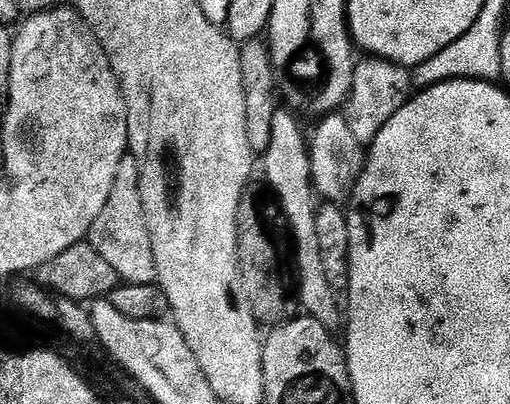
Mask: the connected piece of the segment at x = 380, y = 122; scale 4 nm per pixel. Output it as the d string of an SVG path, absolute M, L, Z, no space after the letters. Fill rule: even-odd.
M376 56L361 58L355 67L354 85L342 114L353 136L363 145L369 146L382 127L411 98L414 84L411 70Z

